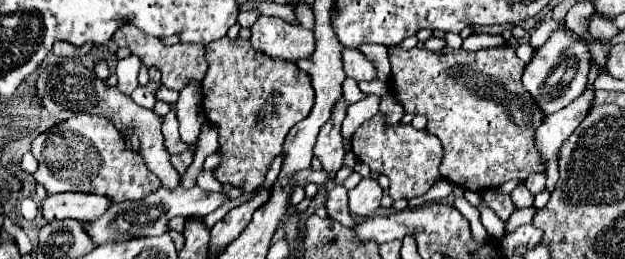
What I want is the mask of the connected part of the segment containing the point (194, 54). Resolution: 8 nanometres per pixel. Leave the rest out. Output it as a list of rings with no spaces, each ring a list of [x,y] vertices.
[[[126,23],[126,25],[120,25],[118,31],[114,33],[112,41],[118,45],[118,47],[128,47],[132,55],[136,55],[140,59],[140,63],[144,67],[156,67],[160,73],[162,73],[162,85],[168,87],[168,89],[174,89],[174,91],[180,91],[184,89],[186,85],[190,83],[200,83],[208,71],[208,61],[204,57],[206,49],[204,45],[190,45],[190,43],[176,43],[172,47],[166,47],[162,43],[162,39],[156,39],[156,37],[150,37],[146,33],[142,33],[136,25],[132,23]]]

